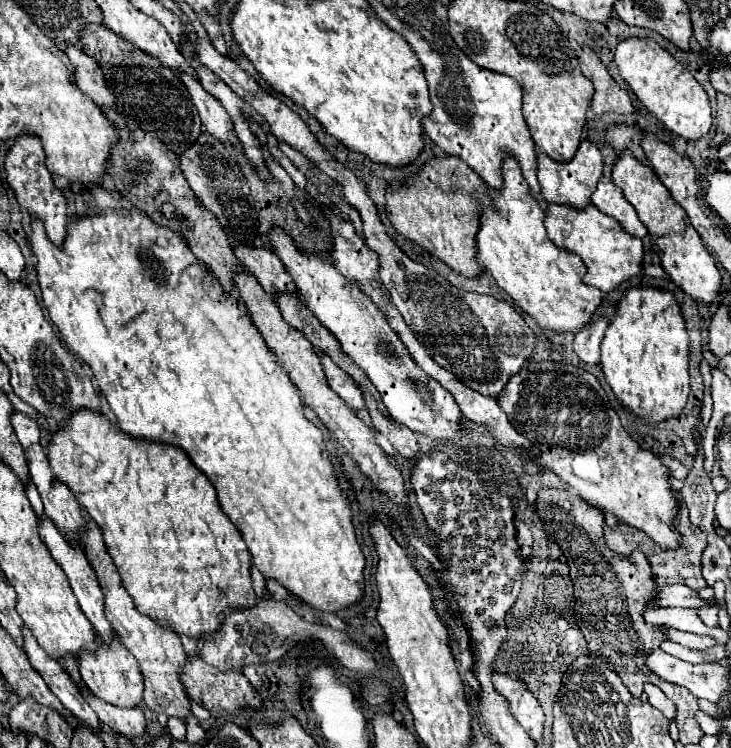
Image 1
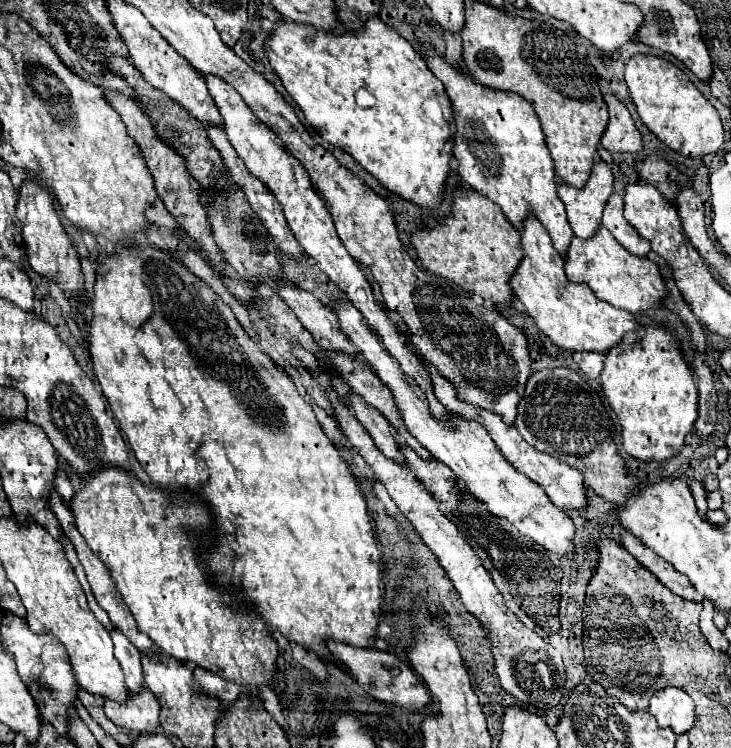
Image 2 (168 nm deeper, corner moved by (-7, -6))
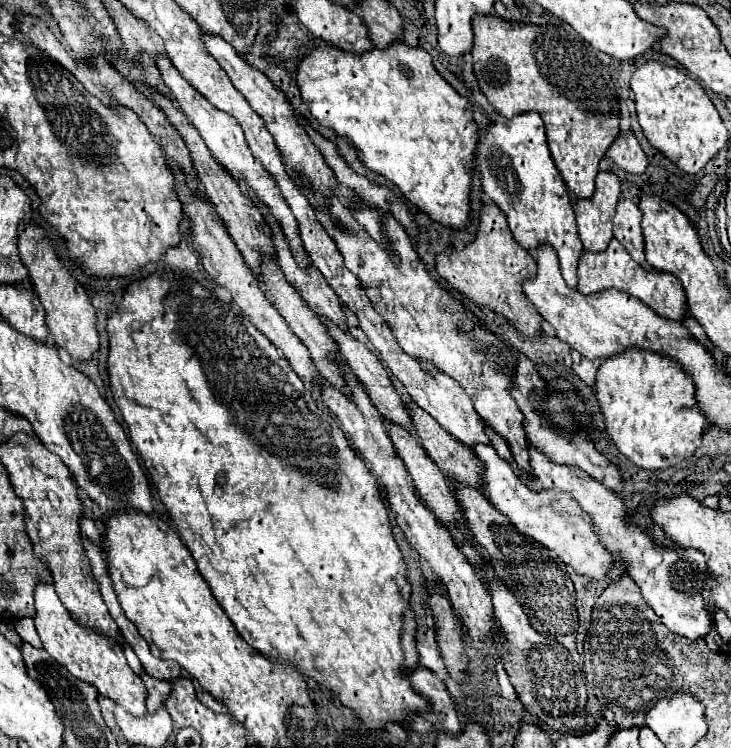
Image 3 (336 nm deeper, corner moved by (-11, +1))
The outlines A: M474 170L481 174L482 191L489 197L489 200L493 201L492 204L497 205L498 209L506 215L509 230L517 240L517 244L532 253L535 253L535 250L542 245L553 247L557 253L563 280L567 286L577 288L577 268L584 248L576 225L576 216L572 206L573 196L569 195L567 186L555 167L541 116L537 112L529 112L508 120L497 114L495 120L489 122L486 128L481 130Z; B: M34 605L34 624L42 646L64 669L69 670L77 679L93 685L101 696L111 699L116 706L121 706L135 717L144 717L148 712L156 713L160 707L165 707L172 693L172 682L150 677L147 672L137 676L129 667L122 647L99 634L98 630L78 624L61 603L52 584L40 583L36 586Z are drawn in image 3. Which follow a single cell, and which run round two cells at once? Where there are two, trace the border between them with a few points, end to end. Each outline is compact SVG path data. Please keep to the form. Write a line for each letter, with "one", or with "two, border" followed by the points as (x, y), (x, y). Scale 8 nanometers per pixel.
A: one
B: two, border (140, 675), (147, 692), (145, 706), (148, 711)

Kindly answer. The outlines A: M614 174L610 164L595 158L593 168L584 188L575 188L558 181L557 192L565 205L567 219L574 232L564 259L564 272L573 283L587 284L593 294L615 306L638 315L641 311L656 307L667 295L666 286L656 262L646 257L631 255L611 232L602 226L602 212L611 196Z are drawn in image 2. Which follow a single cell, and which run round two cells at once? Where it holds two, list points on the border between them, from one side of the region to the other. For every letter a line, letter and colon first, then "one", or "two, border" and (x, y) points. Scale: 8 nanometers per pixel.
A: two, border (601, 224), (594, 234), (588, 238), (579, 238), (574, 235)

